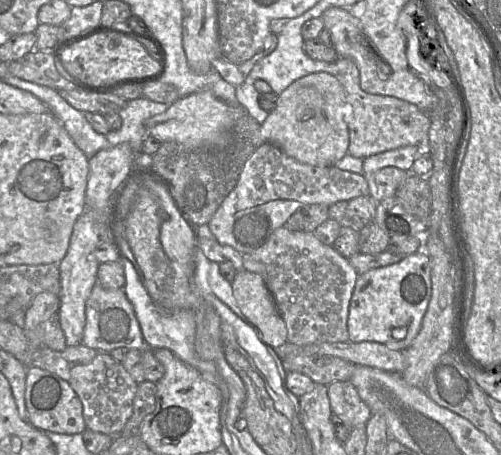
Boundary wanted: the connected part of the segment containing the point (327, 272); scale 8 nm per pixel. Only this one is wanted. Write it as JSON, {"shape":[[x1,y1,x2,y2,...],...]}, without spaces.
{"shape":[[282,226,265,244,243,254,243,268,259,274,271,292,287,328,287,340,298,346,316,343,349,342,347,320,350,300,359,274,333,246,324,245,313,232,292,231]]}

